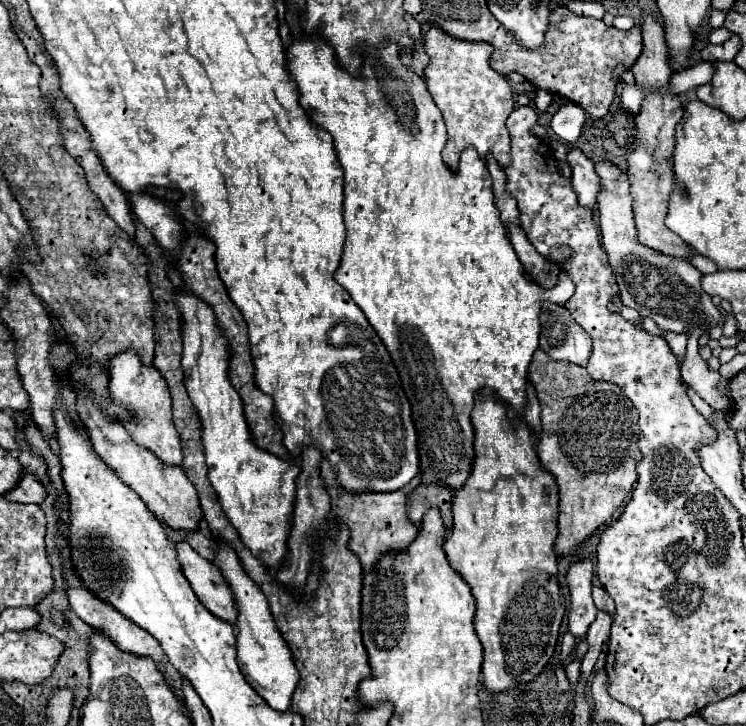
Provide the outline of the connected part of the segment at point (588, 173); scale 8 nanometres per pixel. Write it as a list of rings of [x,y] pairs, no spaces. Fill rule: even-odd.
[[[570,148],[566,162],[572,168],[572,186],[578,194],[578,202],[586,208],[596,208],[596,194],[600,190],[600,178],[594,170],[592,160],[588,160],[578,148]]]

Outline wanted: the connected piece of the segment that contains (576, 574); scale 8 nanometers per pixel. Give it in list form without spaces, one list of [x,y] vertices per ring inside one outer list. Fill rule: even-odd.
[[[590,558],[580,560],[570,564],[566,580],[568,580],[568,588],[570,588],[570,632],[580,638],[586,634],[588,626],[594,622],[596,618],[596,606],[592,602],[590,596],[590,588],[592,588],[592,562]]]

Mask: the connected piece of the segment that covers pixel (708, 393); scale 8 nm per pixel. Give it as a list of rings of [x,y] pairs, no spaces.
[[[692,328],[688,334],[688,352],[682,362],[682,378],[686,384],[690,384],[702,400],[706,400],[716,412],[730,412],[730,398],[728,398],[728,386],[730,382],[720,376],[720,372],[714,372],[708,368],[706,360],[698,354],[698,338],[702,330]]]

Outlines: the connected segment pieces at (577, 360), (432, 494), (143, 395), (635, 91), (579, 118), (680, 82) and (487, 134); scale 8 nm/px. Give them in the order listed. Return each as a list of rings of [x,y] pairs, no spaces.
[[[546,302],[540,314],[542,332],[540,348],[554,360],[568,360],[578,366],[586,366],[592,354],[592,340],[584,328],[580,328],[564,306]]]
[[[420,484],[408,494],[408,516],[418,526],[424,512],[428,508],[438,506],[442,510],[442,518],[446,528],[452,528],[452,492],[450,488],[442,488],[442,484],[426,486]]]
[[[128,350],[110,360],[110,396],[112,402],[134,412],[132,422],[126,422],[126,430],[138,446],[146,446],[146,450],[154,452],[158,460],[168,466],[182,466],[182,444],[180,434],[172,422],[172,398],[166,388],[166,380],[158,374],[156,368],[144,366],[136,352]]]
[[[626,84],[622,90],[622,96],[620,96],[622,108],[630,114],[638,114],[642,98],[644,98],[644,92],[638,88],[638,84]]]
[[[564,102],[560,110],[552,116],[550,128],[558,138],[562,138],[568,144],[574,144],[582,132],[582,126],[586,122],[586,112],[574,104],[574,102]]]
[[[700,62],[694,68],[676,72],[672,76],[672,80],[670,80],[670,92],[682,94],[682,92],[686,92],[690,88],[696,88],[696,86],[706,84],[706,80],[710,80],[710,76],[712,76],[712,68],[710,66],[712,66],[710,62]]]
[[[430,26],[424,34],[424,50],[430,56],[430,64],[424,68],[426,86],[448,128],[448,144],[442,150],[444,162],[454,170],[462,148],[474,146],[482,158],[492,152],[504,168],[510,162],[510,134],[506,118],[514,110],[514,92],[506,76],[490,68],[494,48],[486,42],[458,40],[448,36],[442,28]]]

